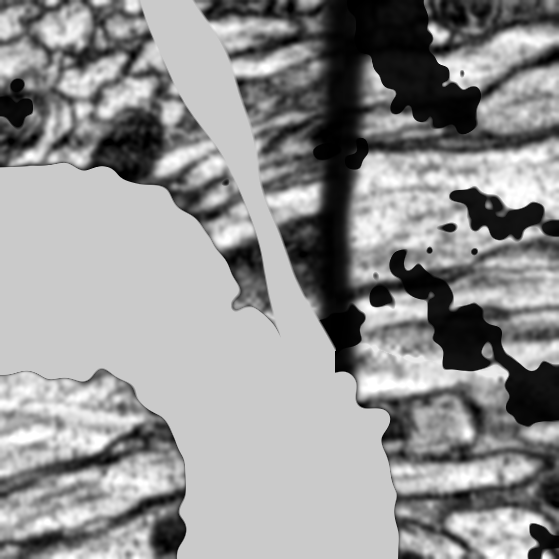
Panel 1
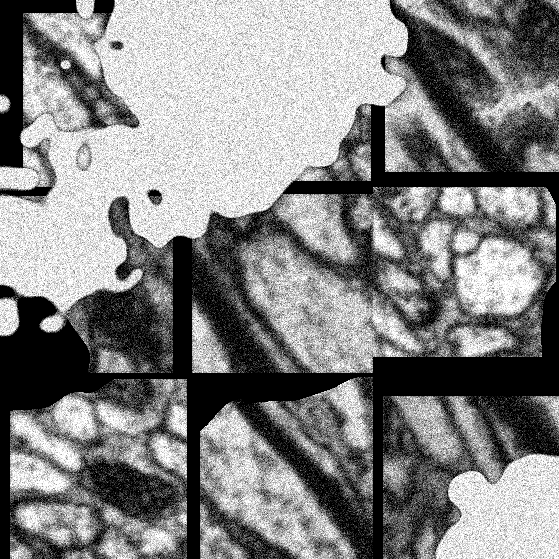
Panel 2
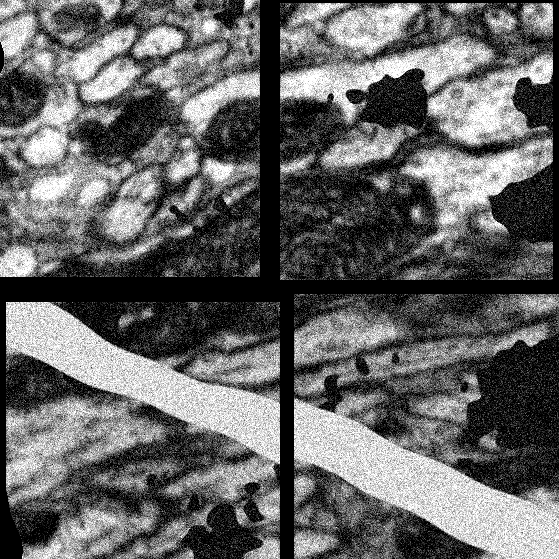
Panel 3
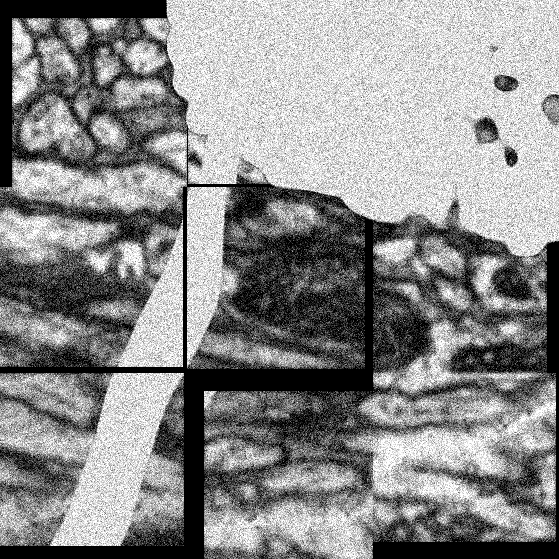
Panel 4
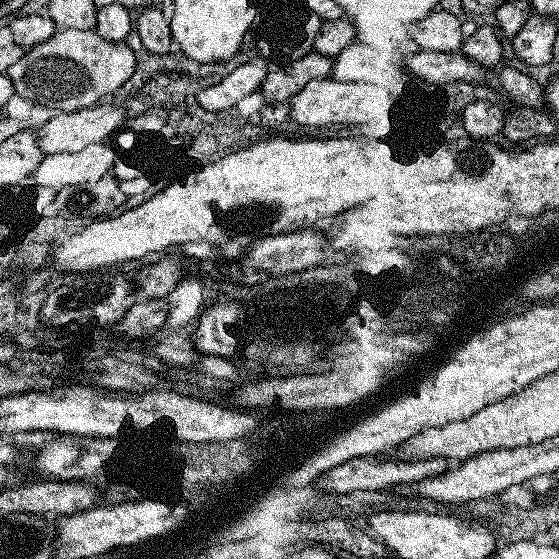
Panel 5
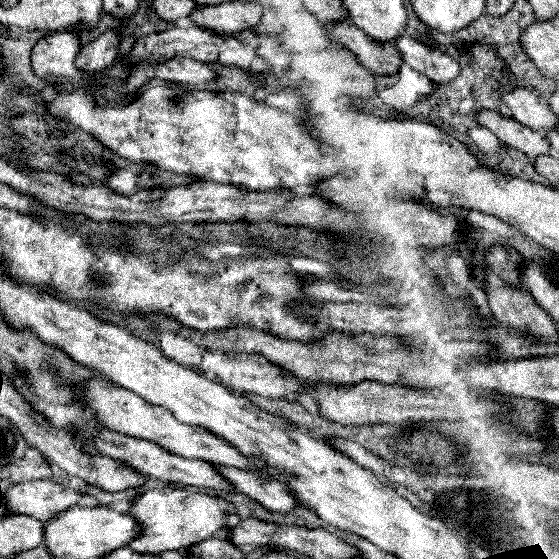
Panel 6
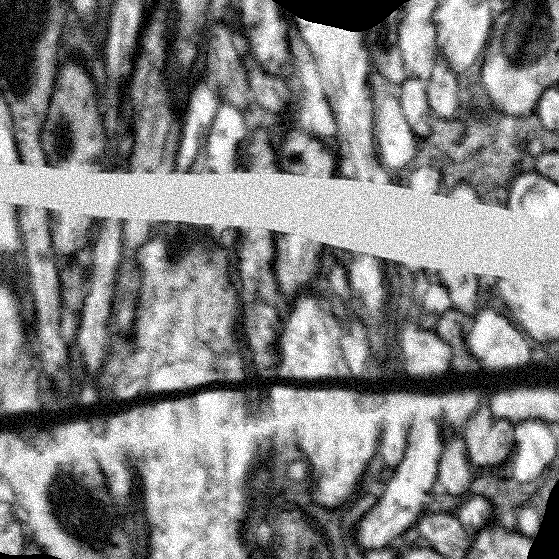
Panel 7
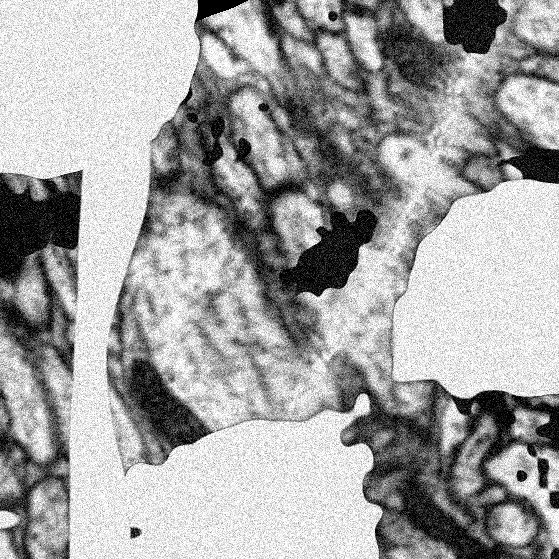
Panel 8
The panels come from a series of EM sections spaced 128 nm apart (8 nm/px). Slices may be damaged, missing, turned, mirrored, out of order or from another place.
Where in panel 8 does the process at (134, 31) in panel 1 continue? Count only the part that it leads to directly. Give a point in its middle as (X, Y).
(553, 69)

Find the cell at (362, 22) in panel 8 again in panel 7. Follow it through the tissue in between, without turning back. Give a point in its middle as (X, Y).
(441, 91)

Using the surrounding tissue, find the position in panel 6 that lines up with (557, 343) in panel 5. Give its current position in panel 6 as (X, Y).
(37, 322)

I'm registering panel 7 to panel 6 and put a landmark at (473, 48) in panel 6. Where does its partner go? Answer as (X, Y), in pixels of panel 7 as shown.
(495, 186)

